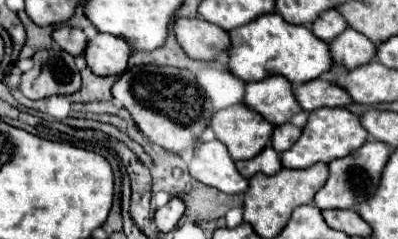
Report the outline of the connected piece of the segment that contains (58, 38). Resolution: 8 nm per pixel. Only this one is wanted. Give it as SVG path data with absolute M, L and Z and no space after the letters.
M72 26L56 28L52 32L52 38L62 50L66 50L72 56L80 56L86 46L86 34L80 28L72 28Z

